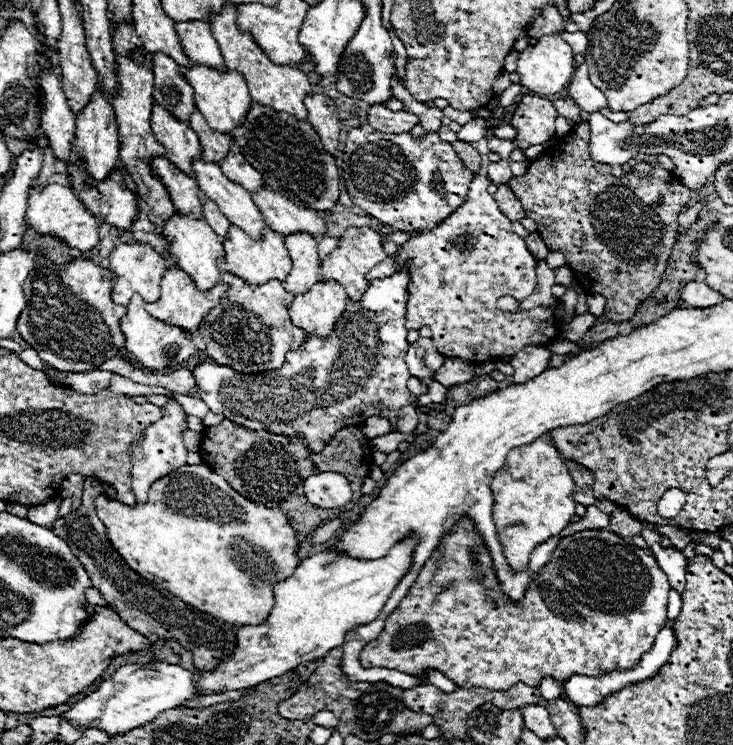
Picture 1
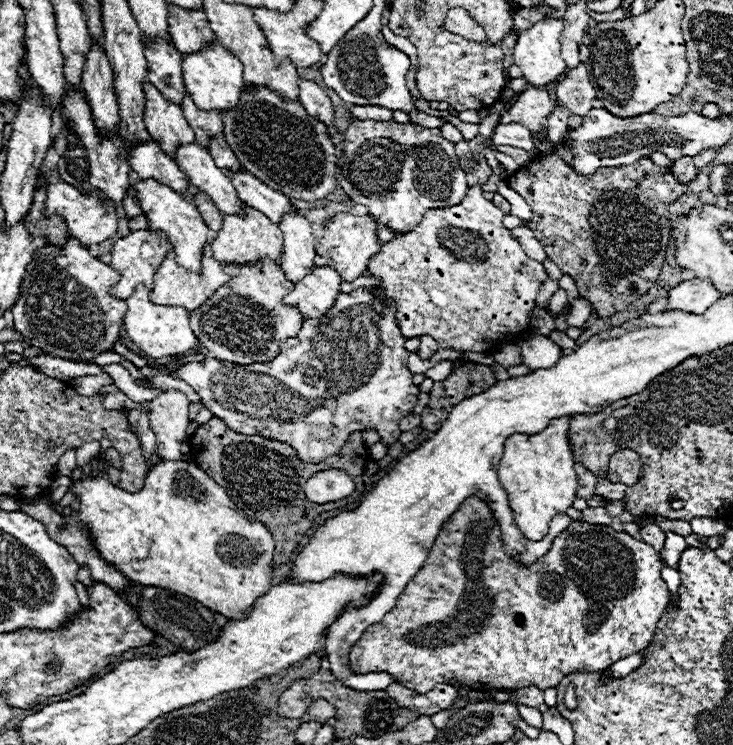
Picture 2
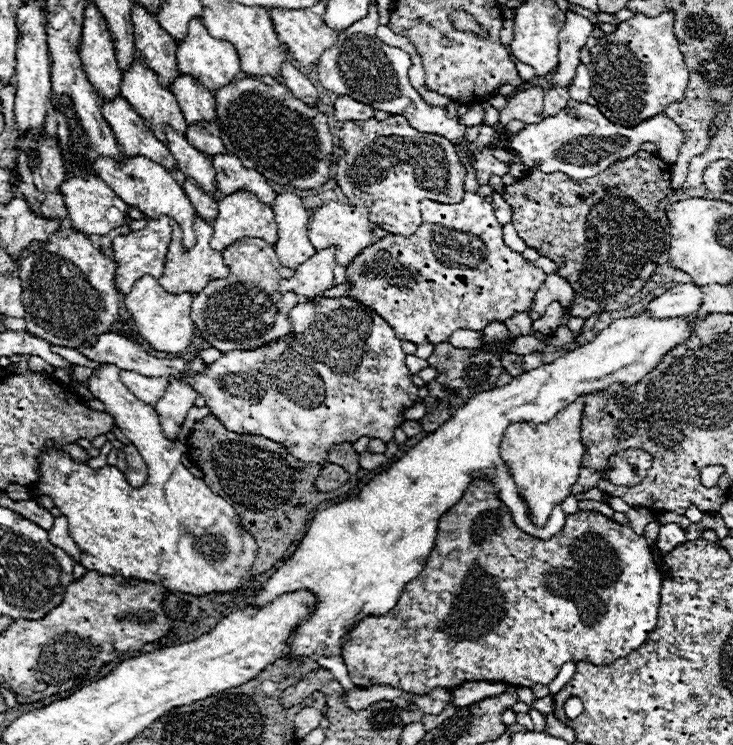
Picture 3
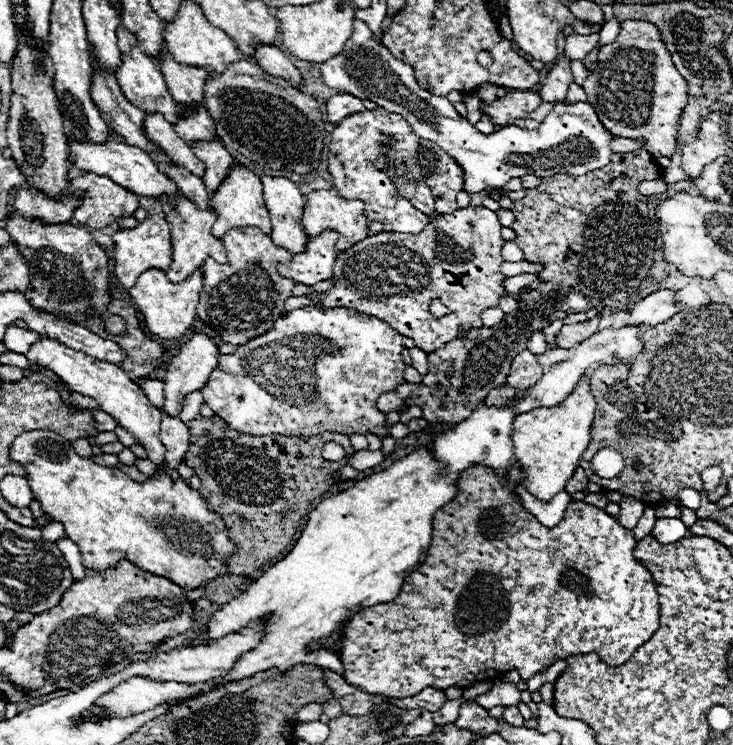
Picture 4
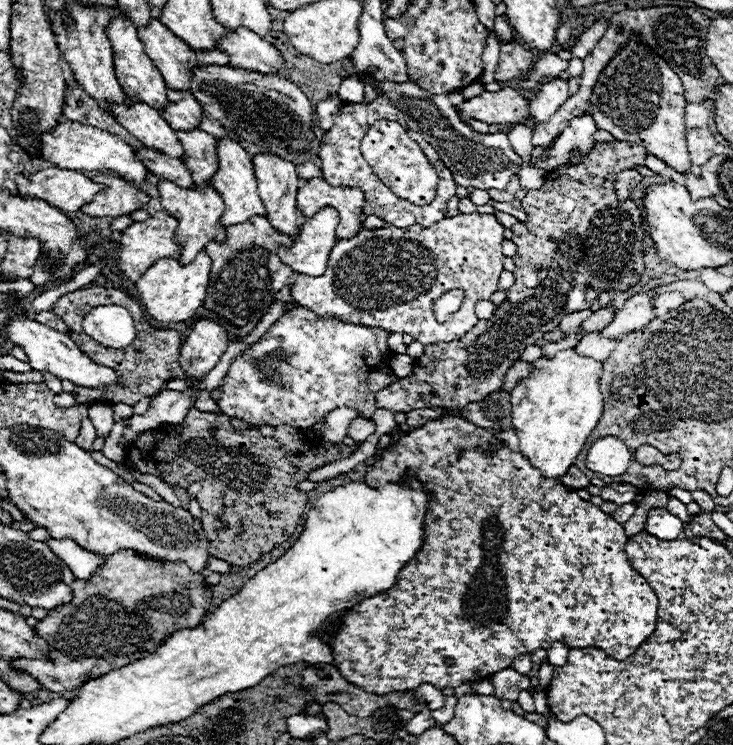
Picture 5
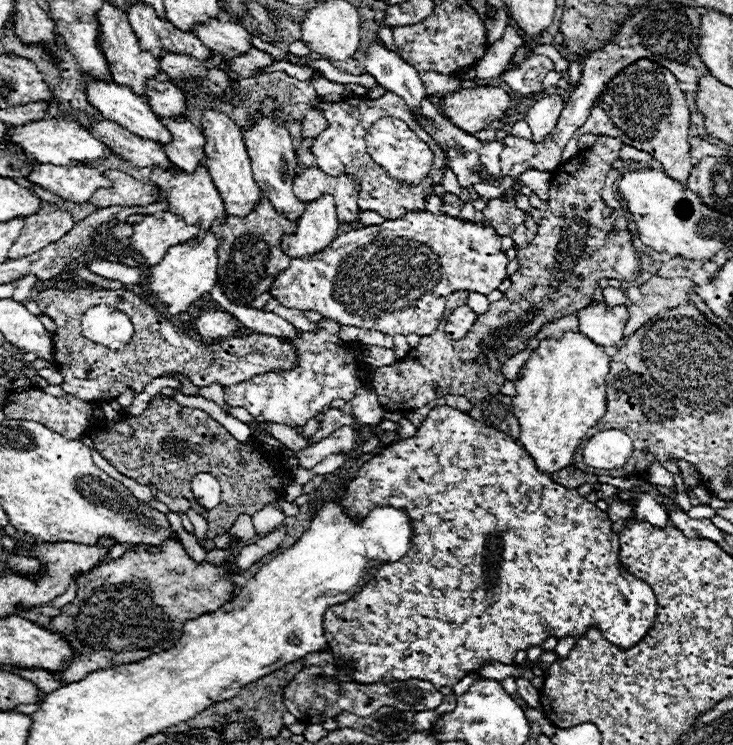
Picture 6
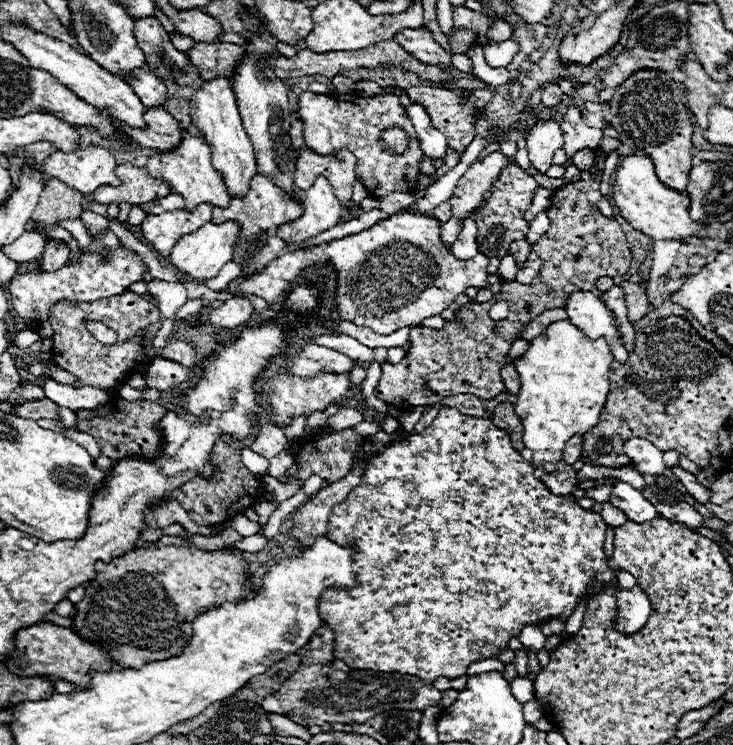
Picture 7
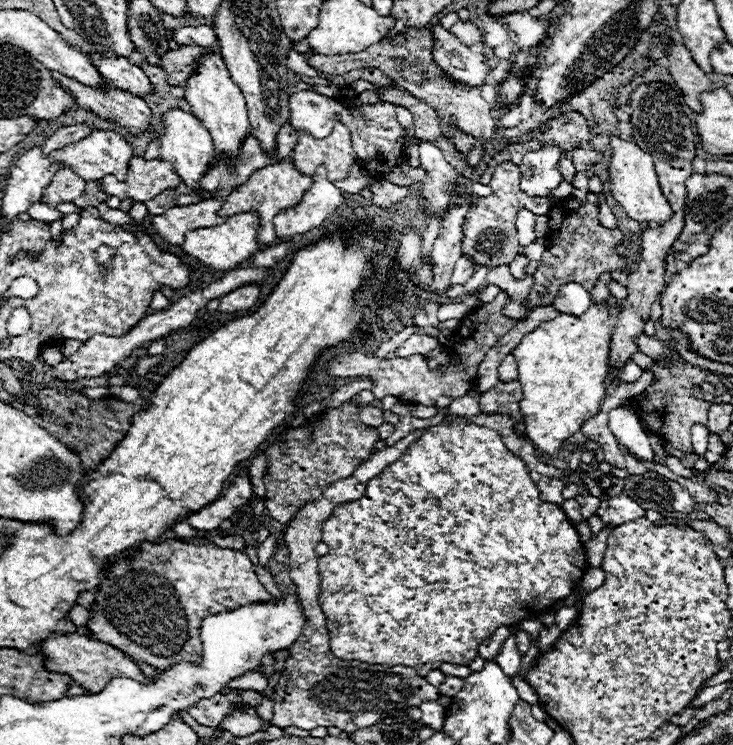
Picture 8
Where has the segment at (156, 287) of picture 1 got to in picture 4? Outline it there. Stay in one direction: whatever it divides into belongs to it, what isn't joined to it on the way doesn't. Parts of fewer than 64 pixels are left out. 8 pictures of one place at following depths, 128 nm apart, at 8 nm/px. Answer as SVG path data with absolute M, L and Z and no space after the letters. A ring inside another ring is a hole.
M154 214L148 216L146 220L142 220L134 230L120 230L112 236L114 240L114 274L118 278L118 282L128 290L134 286L136 278L150 270L150 268L158 268L158 270L168 270L172 264L172 250L170 250L170 224L166 222L166 218L162 214Z

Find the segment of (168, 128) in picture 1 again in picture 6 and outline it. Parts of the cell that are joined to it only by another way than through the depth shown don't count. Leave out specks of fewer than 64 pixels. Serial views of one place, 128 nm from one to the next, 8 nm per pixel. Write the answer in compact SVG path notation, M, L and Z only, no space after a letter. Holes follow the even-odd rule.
M106 2L106 6L102 6L102 10L98 12L98 20L102 22L102 52L106 54L106 58L110 62L110 74L112 74L114 82L122 84L122 86L130 86L130 90L134 90L138 96L146 98L146 82L150 78L158 76L158 62L150 56L150 52L140 50L138 38L136 38L134 30L130 28L126 12L122 12Z

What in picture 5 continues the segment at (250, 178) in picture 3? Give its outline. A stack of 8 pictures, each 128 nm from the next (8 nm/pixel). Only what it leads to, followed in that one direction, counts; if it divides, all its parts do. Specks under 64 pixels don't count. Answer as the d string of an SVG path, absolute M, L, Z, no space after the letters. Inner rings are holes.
M202 130L178 132L178 138L182 138L182 146L186 146L184 162L186 166L190 166L190 172L194 174L194 182L198 182L198 186L210 184L212 176L220 166L216 138Z

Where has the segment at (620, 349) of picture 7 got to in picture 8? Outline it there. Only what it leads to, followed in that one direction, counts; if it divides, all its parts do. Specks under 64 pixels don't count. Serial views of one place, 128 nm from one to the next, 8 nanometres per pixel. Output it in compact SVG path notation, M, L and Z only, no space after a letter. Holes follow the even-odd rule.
M570 282L562 286L558 300L554 300L554 308L562 314L572 314L572 316L582 316L590 306L594 304L590 292L582 288L576 282ZM628 360L628 362L622 366L622 370L620 370L620 380L622 380L622 382L634 382L634 380L638 380L640 376L642 376L642 368L636 366L632 360Z

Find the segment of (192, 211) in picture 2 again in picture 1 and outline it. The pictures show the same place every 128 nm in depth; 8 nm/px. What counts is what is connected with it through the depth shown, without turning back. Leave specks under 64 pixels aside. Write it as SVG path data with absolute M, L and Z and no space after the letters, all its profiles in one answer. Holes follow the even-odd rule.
M176 212L174 218L170 218L170 222L166 222L164 234L166 234L166 238L172 240L170 250L178 262L178 266L186 274L190 274L190 278L194 280L194 284L198 286L200 292L212 290L222 280L222 272L218 268L218 258L224 256L222 238L208 226L206 220L190 220L184 214Z

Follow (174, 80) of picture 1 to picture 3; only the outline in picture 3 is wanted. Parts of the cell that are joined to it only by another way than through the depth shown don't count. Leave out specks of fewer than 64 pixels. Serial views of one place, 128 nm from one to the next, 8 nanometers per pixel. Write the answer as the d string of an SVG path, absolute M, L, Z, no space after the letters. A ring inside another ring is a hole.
M134 6L134 46L142 56L142 62L154 70L158 82L164 88L170 88L178 78L178 60L176 60L176 40L156 22L154 16L146 14L142 8Z

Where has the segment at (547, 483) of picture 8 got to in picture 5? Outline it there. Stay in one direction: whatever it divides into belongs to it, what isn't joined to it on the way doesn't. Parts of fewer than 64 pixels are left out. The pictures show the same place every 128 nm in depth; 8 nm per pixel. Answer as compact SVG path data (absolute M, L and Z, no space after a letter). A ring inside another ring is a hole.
M572 466L562 478L558 478L560 484L564 484L566 488L572 488L572 490L580 490L580 488L588 488L590 486L590 478L584 476L576 466Z

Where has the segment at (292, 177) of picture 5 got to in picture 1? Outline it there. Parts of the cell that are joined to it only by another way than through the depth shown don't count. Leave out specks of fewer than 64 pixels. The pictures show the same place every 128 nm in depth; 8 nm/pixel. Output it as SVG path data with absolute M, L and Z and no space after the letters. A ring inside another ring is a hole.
M292 234L284 238L292 270L284 282L284 288L290 294L304 294L320 280L322 260L318 256L318 242L308 234Z

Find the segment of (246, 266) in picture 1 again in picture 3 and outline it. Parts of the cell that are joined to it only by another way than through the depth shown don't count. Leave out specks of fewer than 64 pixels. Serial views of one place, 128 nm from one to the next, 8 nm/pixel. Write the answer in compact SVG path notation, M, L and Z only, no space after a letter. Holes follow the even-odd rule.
M250 192L230 194L230 196L224 196L222 200L218 200L218 218L212 222L212 226L214 226L214 234L212 234L210 246L214 246L214 250L218 250L218 252L224 252L232 242L238 242L244 236L262 238L270 246L274 246L278 242L278 232L276 232L276 222L274 222L272 210L268 206L262 206L262 202L258 202L258 198L254 198Z

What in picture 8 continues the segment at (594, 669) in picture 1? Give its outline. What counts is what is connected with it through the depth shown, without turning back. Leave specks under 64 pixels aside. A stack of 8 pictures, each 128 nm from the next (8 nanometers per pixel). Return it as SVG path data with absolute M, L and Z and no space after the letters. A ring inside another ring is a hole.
M456 416L450 424L444 422L428 428L422 438L416 440L396 462L392 462L380 474L368 480L362 498L338 506L324 524L322 542L330 546L330 554L322 556L318 562L318 602L328 620L332 654L346 662L360 660L366 664L382 666L410 666L418 668L416 672L422 676L426 676L430 670L438 670L444 662L468 666L478 656L480 644L486 638L492 638L498 626L512 628L522 620L538 618L540 614L548 612L550 606L558 600L566 600L588 572L584 542L580 540L574 524L570 522L562 506L540 500L540 492L536 488L536 482L532 482L526 464L504 446L496 430L468 424L464 416Z

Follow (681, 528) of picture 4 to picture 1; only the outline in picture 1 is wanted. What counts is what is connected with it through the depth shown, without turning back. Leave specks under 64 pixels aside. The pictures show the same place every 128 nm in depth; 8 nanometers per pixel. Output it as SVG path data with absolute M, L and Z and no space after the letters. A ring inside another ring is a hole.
M652 548L654 558L658 562L658 566L662 568L662 572L666 572L666 578L672 586L672 590L676 590L678 594L682 594L686 590L686 564L688 560L682 556L682 552L678 552L676 548Z

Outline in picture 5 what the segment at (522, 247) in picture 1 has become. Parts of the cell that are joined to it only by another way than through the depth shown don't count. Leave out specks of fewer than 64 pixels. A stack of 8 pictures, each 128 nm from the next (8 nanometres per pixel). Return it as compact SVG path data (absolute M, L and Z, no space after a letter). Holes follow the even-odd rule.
M378 120L368 132L362 142L362 154L366 162L370 162L374 174L398 196L404 196L412 204L428 204L435 198L438 184L436 171L426 154L418 148L418 144L406 134L406 130L398 122ZM456 214L452 218L444 218L428 228L412 226L412 228L378 228L378 230L360 230L350 240L338 240L328 258L328 268L322 278L306 278L300 274L292 276L290 288L292 298L312 310L318 316L344 318L346 322L358 322L362 326L382 326L390 332L410 334L414 340L428 344L452 342L464 336L476 322L478 316L474 312L476 302L488 300L498 290L498 276L502 274L504 254L504 226L492 214ZM462 288L466 300L462 306L446 318L446 322L436 322L432 314L432 302L440 298L444 292Z

